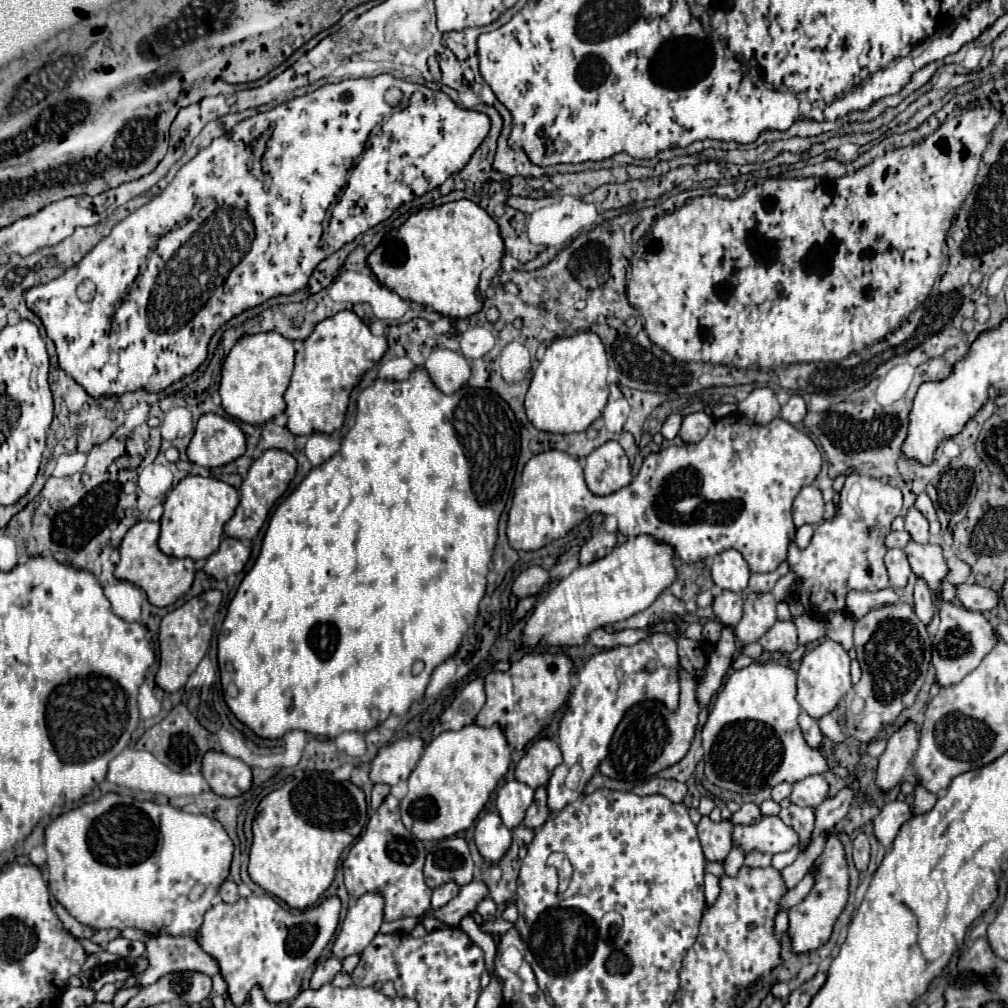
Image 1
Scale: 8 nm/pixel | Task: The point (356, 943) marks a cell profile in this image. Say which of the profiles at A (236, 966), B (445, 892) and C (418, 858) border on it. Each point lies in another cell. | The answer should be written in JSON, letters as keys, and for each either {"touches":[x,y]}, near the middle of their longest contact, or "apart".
{"A":{"touches":[337,930]},"B":"apart","C":{"touches":[381,896]}}

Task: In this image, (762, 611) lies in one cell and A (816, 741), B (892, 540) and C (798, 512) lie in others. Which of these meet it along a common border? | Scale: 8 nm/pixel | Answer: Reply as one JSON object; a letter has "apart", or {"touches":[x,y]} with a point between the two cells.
{"A":"apart","B":"apart","C":"apart"}

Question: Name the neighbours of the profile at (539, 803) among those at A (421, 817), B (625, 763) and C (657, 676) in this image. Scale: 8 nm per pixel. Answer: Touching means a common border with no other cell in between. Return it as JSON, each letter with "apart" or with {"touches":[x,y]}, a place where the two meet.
{"A":"apart","B":"apart","C":{"touches":[547,803]}}

